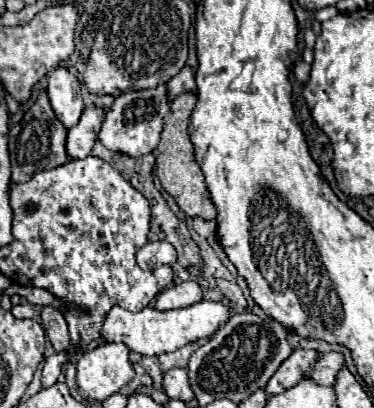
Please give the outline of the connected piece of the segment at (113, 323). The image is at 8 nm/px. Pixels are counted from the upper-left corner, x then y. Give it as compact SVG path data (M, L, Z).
M200 301L186 309L174 309L174 311L158 311L152 307L144 307L138 313L126 311L118 305L114 305L102 325L100 339L104 341L122 341L130 351L136 351L144 357L154 357L160 353L172 353L196 339L210 337L218 327L222 327L230 317L230 309L224 303L216 301Z

